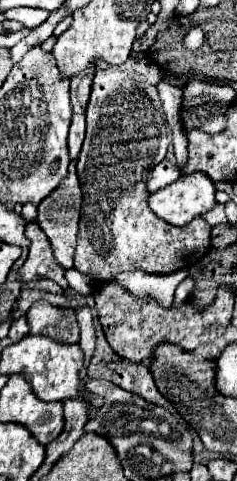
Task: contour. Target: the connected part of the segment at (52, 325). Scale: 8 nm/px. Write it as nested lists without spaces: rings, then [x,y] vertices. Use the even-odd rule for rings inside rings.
[[[40,300],[28,310],[26,318],[28,318],[30,334],[34,336],[48,336],[52,340],[70,342],[70,344],[78,344],[80,340],[76,314],[70,308],[56,308],[46,300]]]

